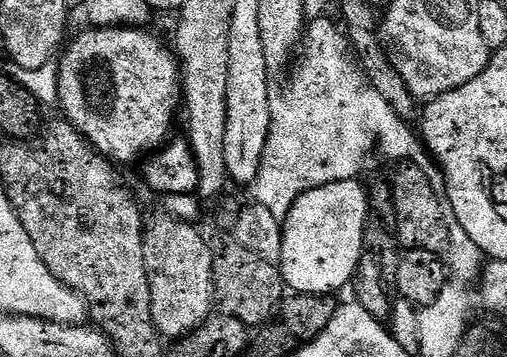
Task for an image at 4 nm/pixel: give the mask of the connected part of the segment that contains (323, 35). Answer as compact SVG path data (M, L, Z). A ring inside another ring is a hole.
M314 18L306 28L306 41L302 44L302 61L294 72L294 77L286 84L283 92L275 91L270 97L270 129L268 142L264 146L264 158L260 162L260 170L252 185L253 203L264 206L264 210L272 210L276 218L285 221L292 210L296 198L300 198L308 190L316 190L320 186L328 186L345 180L358 180L362 167L370 156L370 151L379 144L382 152L394 162L406 162L425 165L428 152L421 139L410 133L411 125L403 122L380 98L379 92L368 82L368 78L358 66L352 55L347 33L330 18Z

